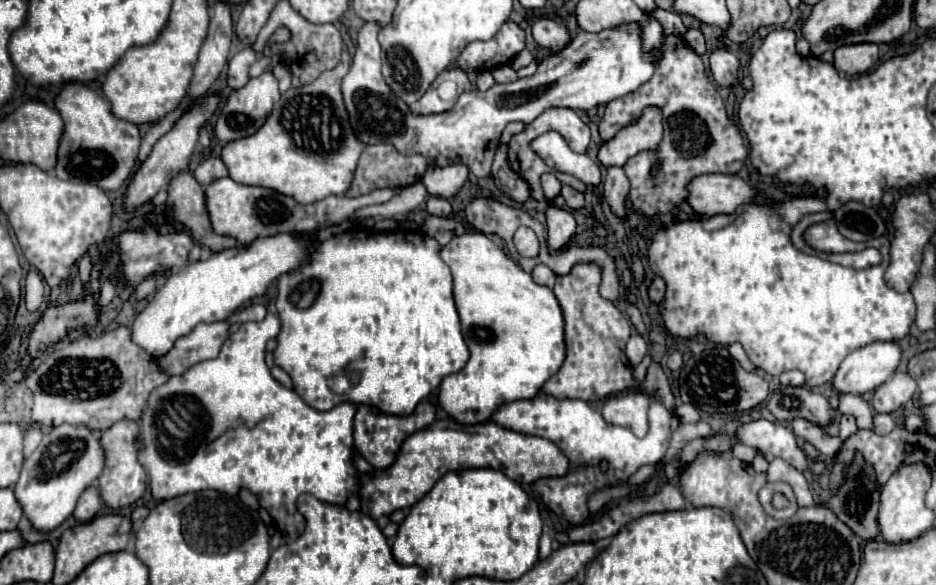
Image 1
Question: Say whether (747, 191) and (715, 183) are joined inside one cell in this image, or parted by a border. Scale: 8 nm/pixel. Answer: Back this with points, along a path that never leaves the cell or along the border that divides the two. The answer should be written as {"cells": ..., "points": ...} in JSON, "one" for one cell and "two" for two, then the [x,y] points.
{"cells":"one","points":[[729,197]]}

